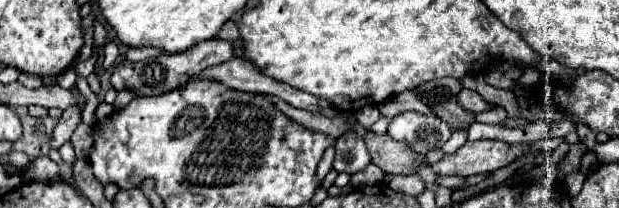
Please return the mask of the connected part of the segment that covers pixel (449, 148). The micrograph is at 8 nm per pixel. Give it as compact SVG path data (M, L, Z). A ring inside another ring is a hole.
M452 131L450 141L442 149L444 149L444 153L456 153L464 143L466 143L466 131L464 133L460 131L460 135L458 135L458 131Z

